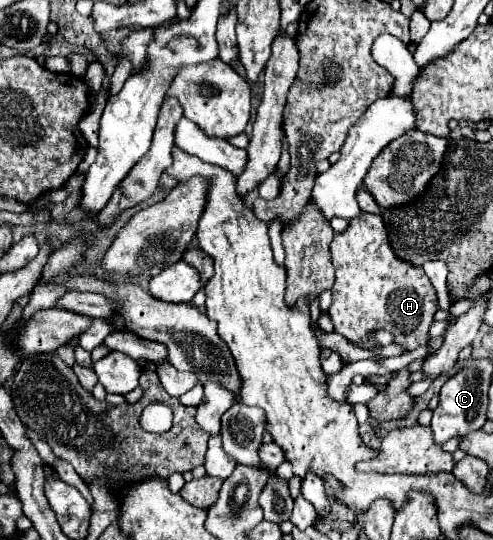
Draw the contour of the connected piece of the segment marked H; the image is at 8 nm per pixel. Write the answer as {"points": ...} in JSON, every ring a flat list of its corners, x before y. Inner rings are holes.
{"points":[[363,211,359,217,349,221,349,227,343,233,335,233,335,237,331,241,331,259,335,265,335,285,331,289,333,303,329,307,329,315,331,315,331,321,333,321,337,333,345,335,351,343,355,343,363,349,367,349,367,345,375,347,375,339,369,335,369,331,375,331,375,329,391,331,395,335,395,341,405,345,407,351,417,349,419,345,425,345,429,341,427,331,429,331,429,327,433,323,433,315,437,311,435,289,421,267,413,267,413,265,397,259,397,255,389,247,387,231,385,231,385,225,379,215]]}

